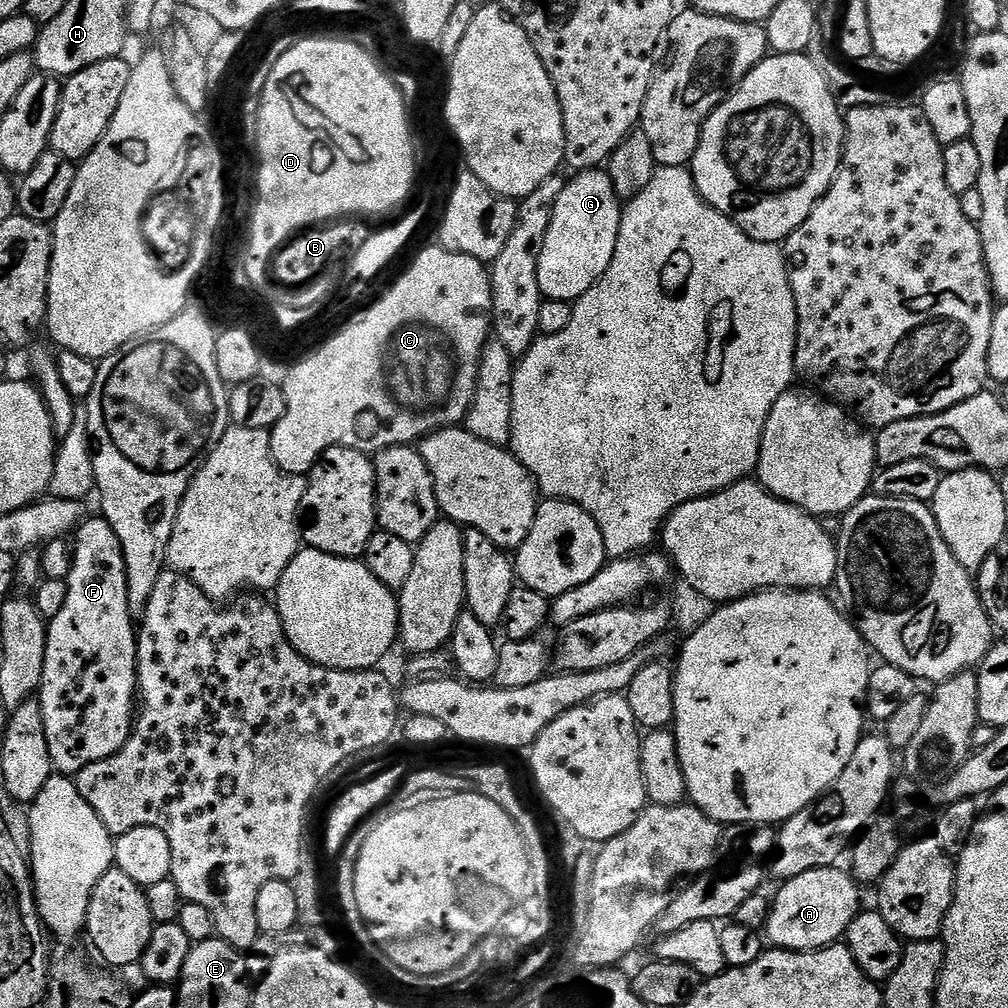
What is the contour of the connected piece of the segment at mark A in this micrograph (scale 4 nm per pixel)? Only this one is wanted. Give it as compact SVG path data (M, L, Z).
M840 866L806 870L806 874L785 880L779 887L776 897L771 897L766 925L767 939L774 948L785 948L791 952L829 948L847 933L850 922L854 922L862 910L861 885L851 871L844 869L843 872Z

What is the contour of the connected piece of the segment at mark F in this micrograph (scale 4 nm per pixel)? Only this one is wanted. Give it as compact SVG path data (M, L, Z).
M103 518L85 519L74 532L74 547L72 549L72 569L68 575L68 593L66 594L66 606L58 610L58 614L48 624L48 641L46 642L46 662L42 670L42 682L38 689L38 699L42 706L42 722L46 726L46 746L50 746L50 758L52 767L57 773L69 778L75 777L86 766L94 762L102 762L102 758L110 758L130 738L134 723L134 709L138 704L138 685L136 683L136 642L137 629L130 610L128 609L128 595L126 594L126 562L122 554L122 542L118 542L118 534Z

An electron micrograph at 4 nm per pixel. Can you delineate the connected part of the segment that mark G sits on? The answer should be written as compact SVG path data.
M590 168L587 172L576 172L573 180L565 183L562 194L554 206L554 214L550 218L550 230L546 230L546 242L542 242L542 250L538 254L538 286L541 297L545 300L566 300L574 302L590 286L594 286L606 274L606 266L610 266L610 258L614 258L614 250L618 246L618 230L622 201L616 195L614 182L607 171Z

